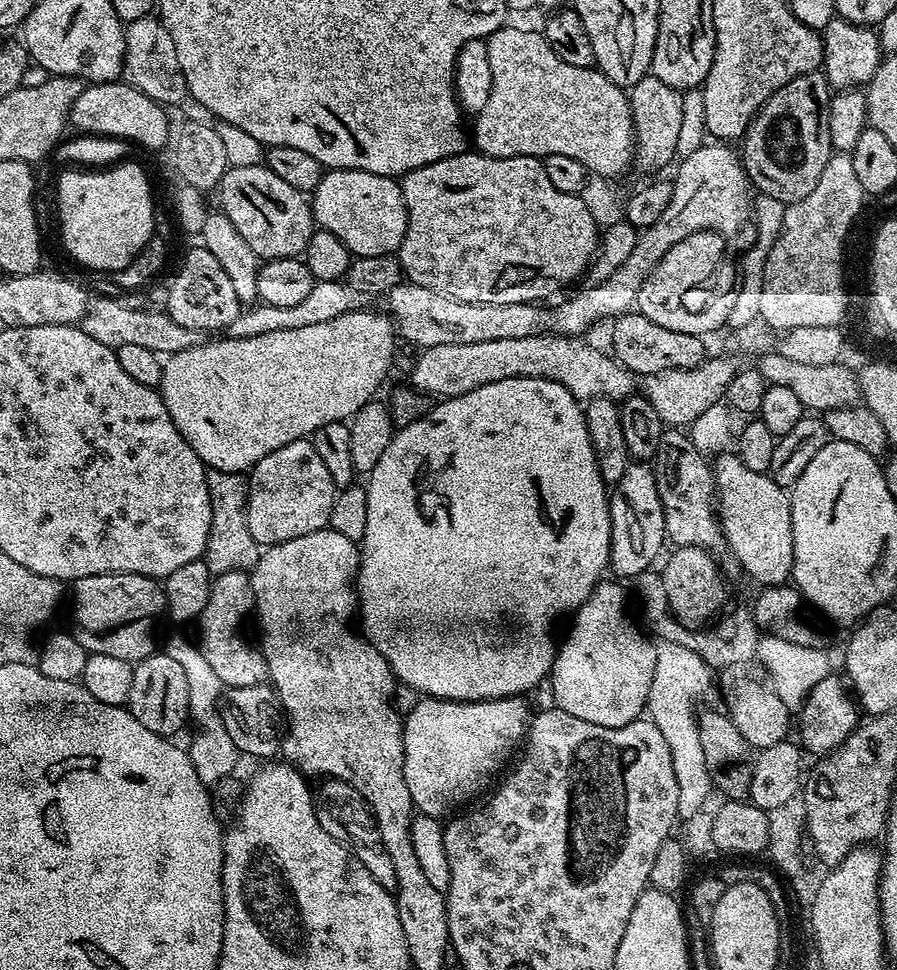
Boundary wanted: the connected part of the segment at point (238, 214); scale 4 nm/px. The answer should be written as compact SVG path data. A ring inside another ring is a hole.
M263 163L251 164L250 166L229 166L222 174L218 187L220 194L219 207L234 222L234 230L246 238L246 243L254 250L254 254L259 256L261 261L273 260L274 258L297 258L303 257L305 250L314 231L314 217L312 215L312 205L309 197L305 193L294 190L294 186L289 186L278 174L274 174Z

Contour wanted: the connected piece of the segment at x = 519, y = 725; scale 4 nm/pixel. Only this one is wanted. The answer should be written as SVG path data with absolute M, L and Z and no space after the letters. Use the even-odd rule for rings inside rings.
M518 696L497 700L424 698L421 701L404 720L406 790L410 790L413 805L423 815L440 818L443 812L459 809L464 806L459 804L474 799L493 783L492 775L508 759L511 761L521 747L530 723L530 711Z

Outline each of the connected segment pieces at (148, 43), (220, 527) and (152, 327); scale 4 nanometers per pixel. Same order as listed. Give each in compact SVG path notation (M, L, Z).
M147 15L127 23L124 37L126 50L123 60L123 81L142 90L147 97L162 106L178 104L183 99L186 100L188 87L185 85L185 75L178 65L177 50L164 24L157 17Z
M213 472L208 474L210 490L210 534L203 554L204 565L213 577L227 572L248 572L260 557L262 546L250 534L248 525L248 480L238 472Z
M93 299L89 303L88 313L84 315L82 327L86 334L90 334L90 338L102 342L102 346L115 349L122 346L146 346L146 350L154 350L158 354L181 352L204 343L206 339L205 333L178 326L178 322L174 322L174 318L170 318L167 312L152 312L143 306L131 308L120 300Z

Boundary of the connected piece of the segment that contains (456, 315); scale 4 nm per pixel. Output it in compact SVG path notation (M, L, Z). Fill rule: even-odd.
M704 142L698 150L679 161L680 169L674 174L673 194L670 204L659 215L658 220L643 229L637 235L634 251L630 258L606 278L606 282L584 287L582 292L560 300L557 304L537 302L534 304L491 304L490 302L458 302L458 298L446 298L446 294L434 294L434 290L426 290L426 286L401 282L394 290L390 290L386 297L387 311L394 321L401 341L409 340L416 350L433 348L434 346L454 346L455 344L469 344L470 342L490 342L498 338L530 338L531 336L574 336L583 337L584 332L591 330L595 324L603 320L623 316L636 308L636 299L646 282L646 278L662 262L666 250L670 246L678 246L682 238L688 238L695 232L716 232L729 245L739 250L747 250L756 243L756 221L754 219L754 196L750 191L748 173L744 170L741 157L731 152L731 147L723 146L718 142Z

